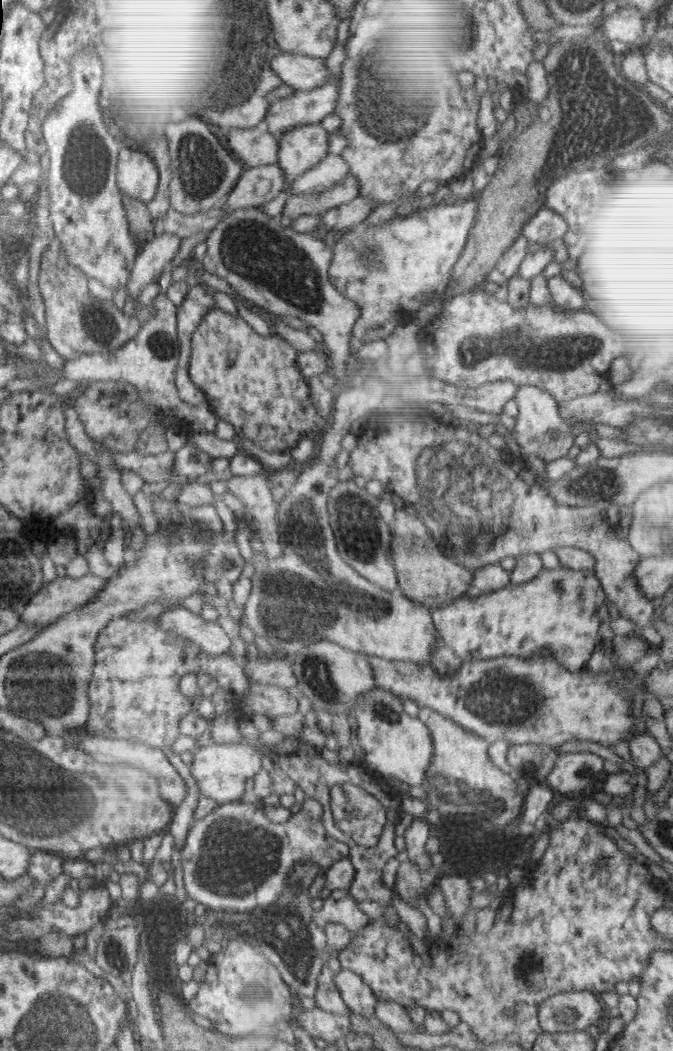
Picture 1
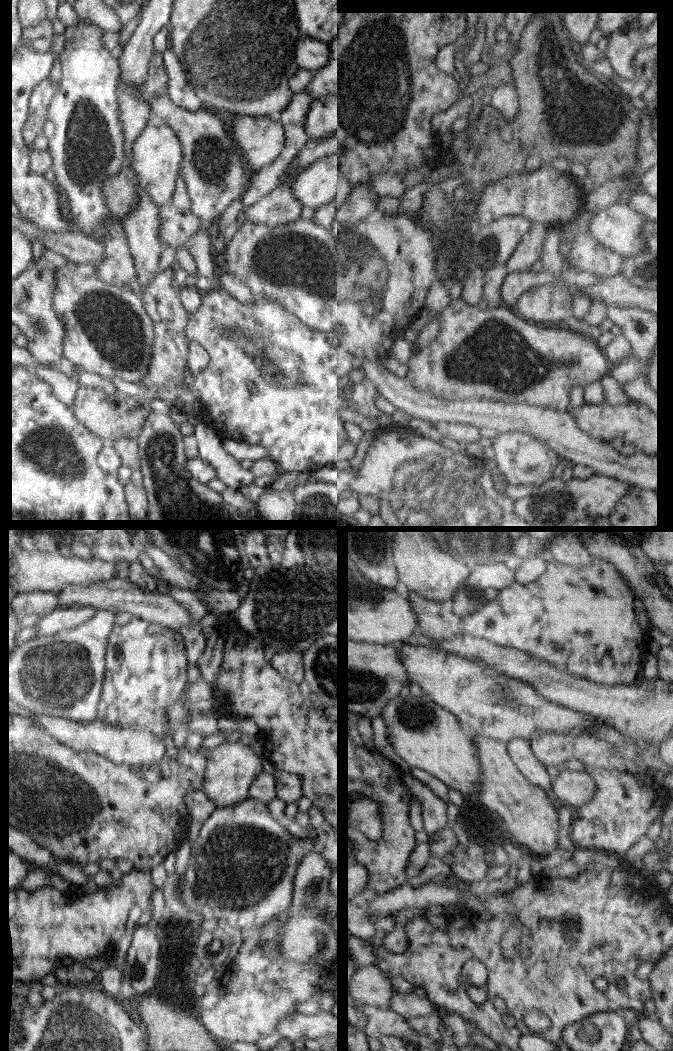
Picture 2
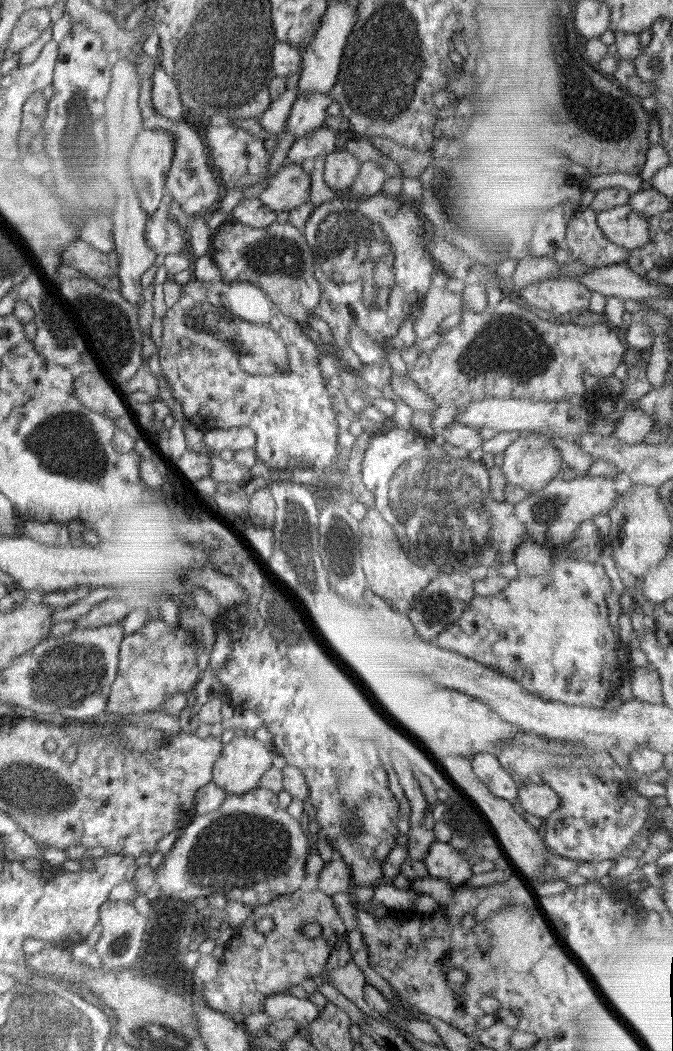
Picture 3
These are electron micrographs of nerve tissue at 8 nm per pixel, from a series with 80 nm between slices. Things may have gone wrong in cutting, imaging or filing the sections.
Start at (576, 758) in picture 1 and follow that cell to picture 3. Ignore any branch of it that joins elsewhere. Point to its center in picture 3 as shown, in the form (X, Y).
(538, 799)

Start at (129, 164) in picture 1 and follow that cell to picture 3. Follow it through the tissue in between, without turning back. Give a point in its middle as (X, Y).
(152, 154)

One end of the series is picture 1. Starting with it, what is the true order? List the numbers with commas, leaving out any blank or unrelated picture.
1, 2, 3

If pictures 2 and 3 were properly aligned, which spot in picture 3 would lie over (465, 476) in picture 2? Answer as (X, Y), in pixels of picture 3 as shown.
(466, 478)

